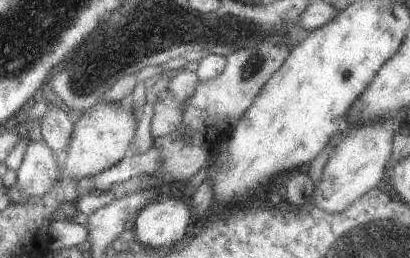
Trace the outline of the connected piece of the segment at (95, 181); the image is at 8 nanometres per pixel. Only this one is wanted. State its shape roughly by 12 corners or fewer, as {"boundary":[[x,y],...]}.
{"boundary":[[154,147],[124,155],[118,165],[94,175],[88,187],[110,191],[114,183],[154,175],[162,163]]}

